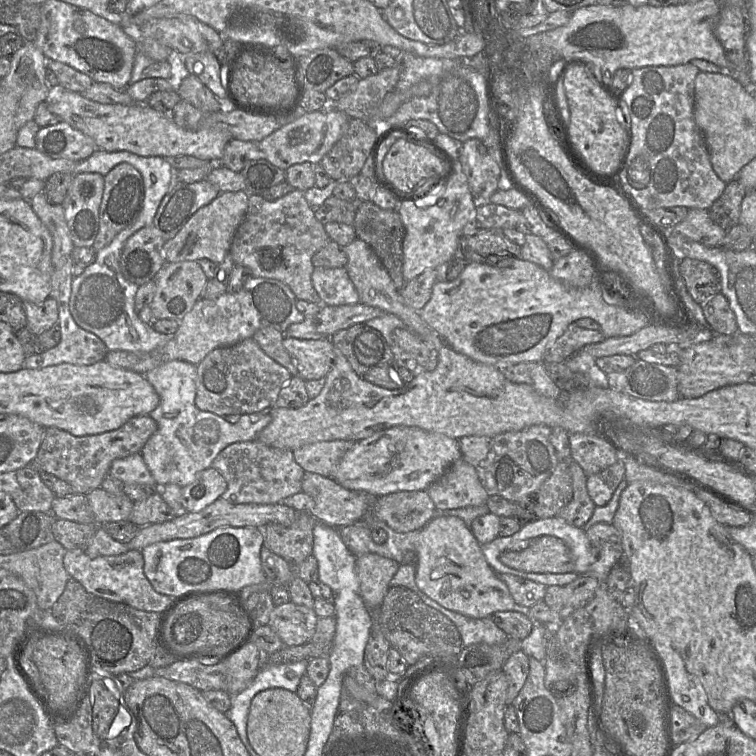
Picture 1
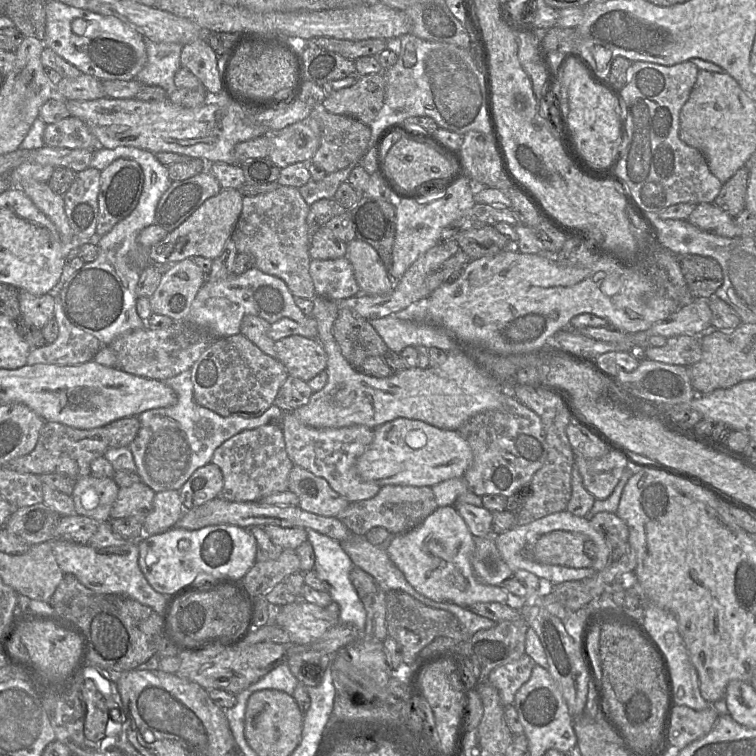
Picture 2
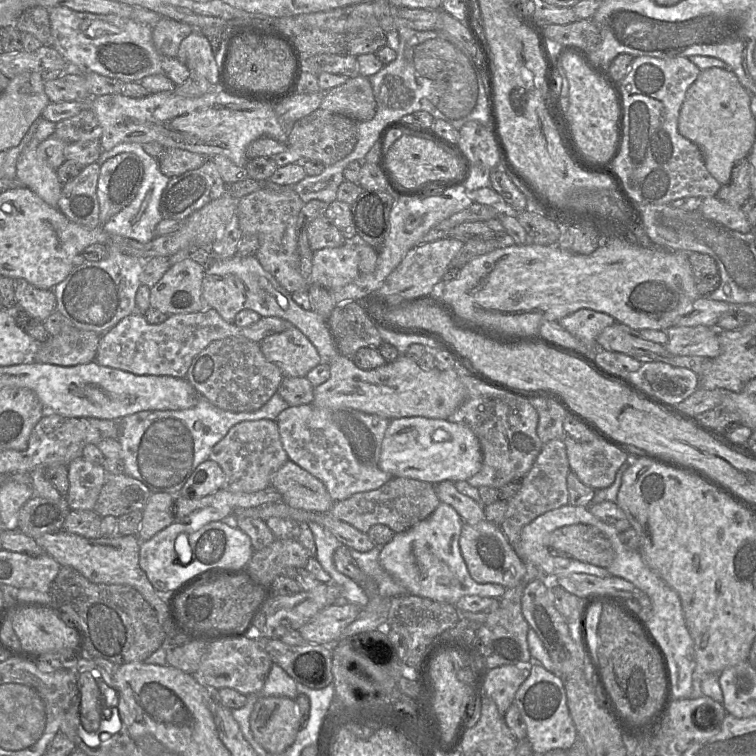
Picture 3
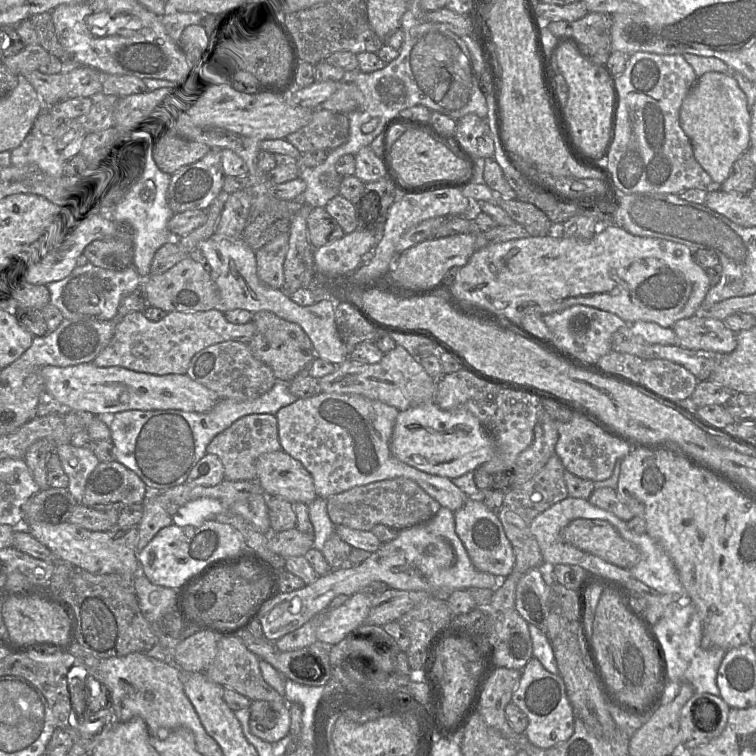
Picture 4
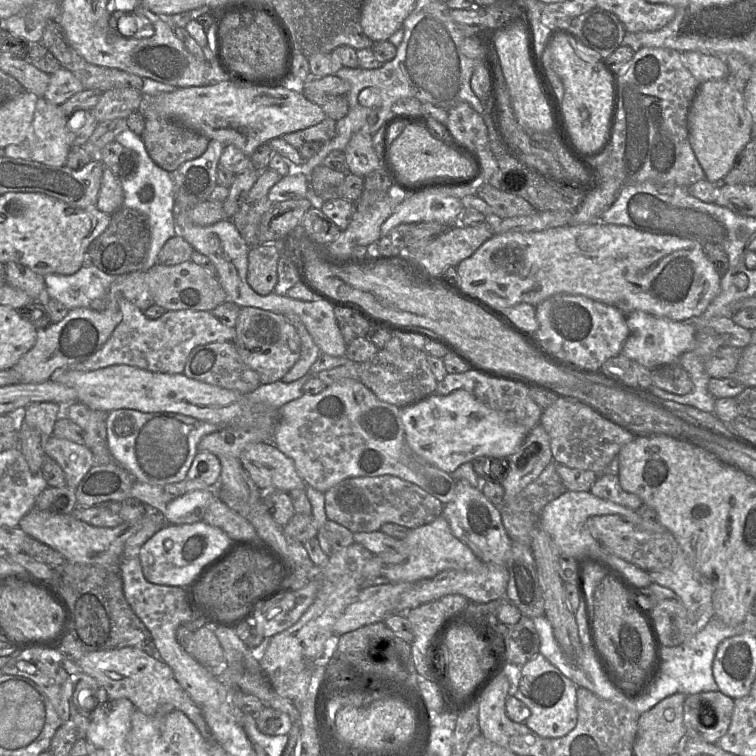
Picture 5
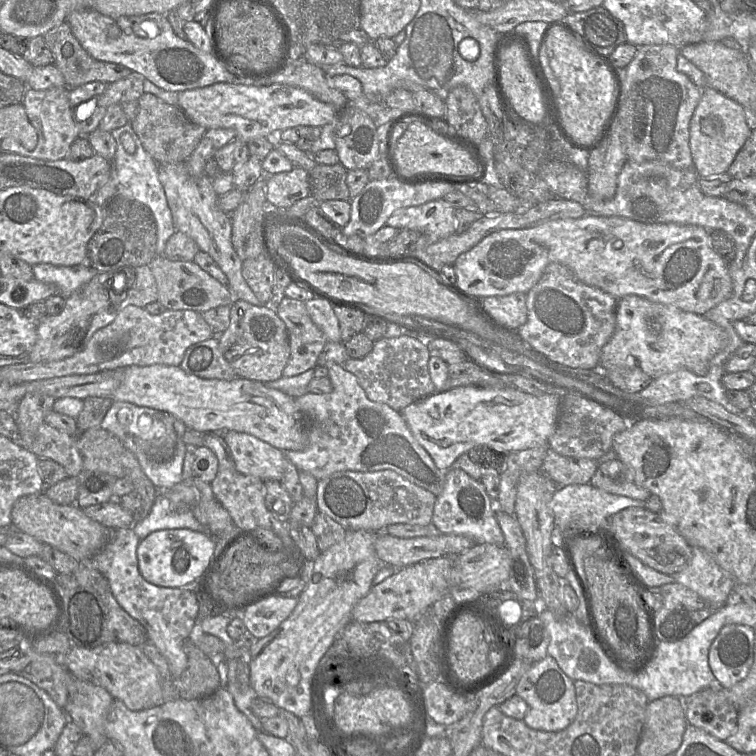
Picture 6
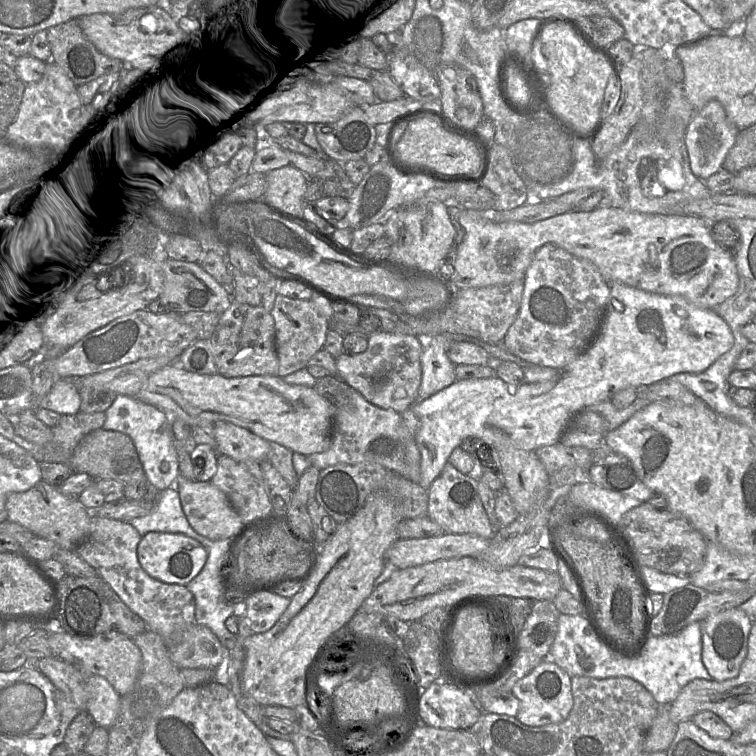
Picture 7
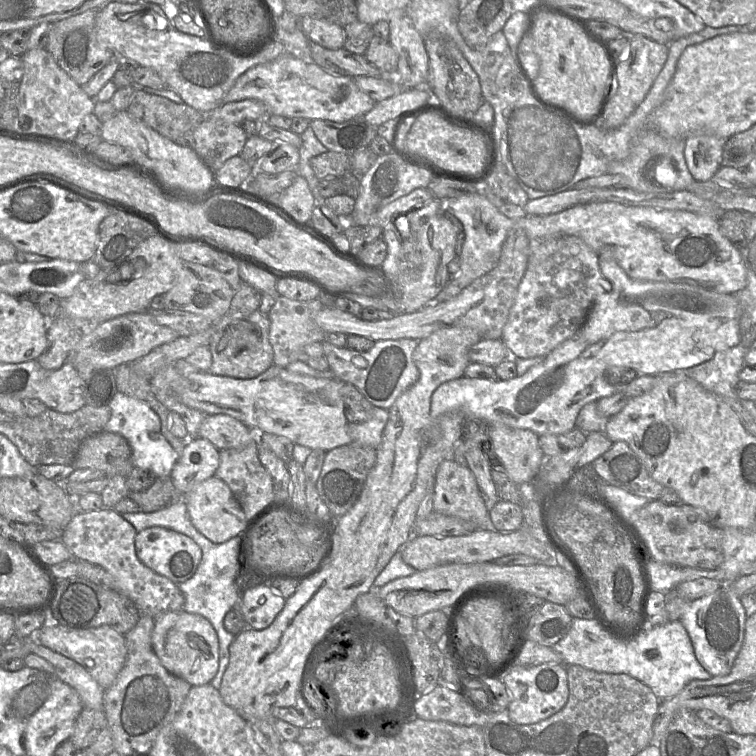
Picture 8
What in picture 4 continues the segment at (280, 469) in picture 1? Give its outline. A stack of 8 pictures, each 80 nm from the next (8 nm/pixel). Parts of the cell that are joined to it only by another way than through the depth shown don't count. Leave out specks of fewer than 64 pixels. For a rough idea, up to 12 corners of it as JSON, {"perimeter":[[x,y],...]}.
{"perimeter":[[253,414],[218,434],[225,480],[257,481],[257,461],[282,450],[275,415]]}

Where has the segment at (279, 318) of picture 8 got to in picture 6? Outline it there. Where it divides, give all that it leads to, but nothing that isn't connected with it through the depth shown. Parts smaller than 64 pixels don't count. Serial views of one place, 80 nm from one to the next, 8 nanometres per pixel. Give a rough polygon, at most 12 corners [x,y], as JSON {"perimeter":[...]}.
{"perimeter":[[285,296],[276,313],[287,327],[283,377],[317,367],[328,340],[305,303]]}

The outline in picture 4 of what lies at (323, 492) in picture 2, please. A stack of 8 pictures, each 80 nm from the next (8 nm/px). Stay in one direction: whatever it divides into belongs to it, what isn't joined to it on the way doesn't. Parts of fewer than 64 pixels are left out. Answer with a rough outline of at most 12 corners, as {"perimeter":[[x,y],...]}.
{"perimeter":[[282,450],[262,455],[257,482],[267,496],[307,505],[311,474]]}

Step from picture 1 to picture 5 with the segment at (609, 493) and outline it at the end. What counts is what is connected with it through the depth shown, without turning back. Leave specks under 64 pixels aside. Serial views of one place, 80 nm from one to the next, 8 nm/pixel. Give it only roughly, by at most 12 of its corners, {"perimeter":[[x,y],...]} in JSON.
{"perimeter":[[564,395],[543,410],[556,463],[605,472],[635,437]]}

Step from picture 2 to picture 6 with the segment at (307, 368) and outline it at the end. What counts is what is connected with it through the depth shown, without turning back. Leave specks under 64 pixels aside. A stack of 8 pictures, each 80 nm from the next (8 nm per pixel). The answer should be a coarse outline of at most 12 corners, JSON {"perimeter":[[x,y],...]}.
{"perimeter":[[234,299],[216,337],[238,377],[283,377],[287,327],[275,310]]}

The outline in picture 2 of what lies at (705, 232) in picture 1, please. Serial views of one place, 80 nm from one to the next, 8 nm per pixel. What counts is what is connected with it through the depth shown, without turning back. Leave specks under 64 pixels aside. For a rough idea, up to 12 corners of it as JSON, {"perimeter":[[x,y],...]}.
{"perimeter":[[715,203],[696,205],[687,220],[719,236],[740,236],[735,218]]}

